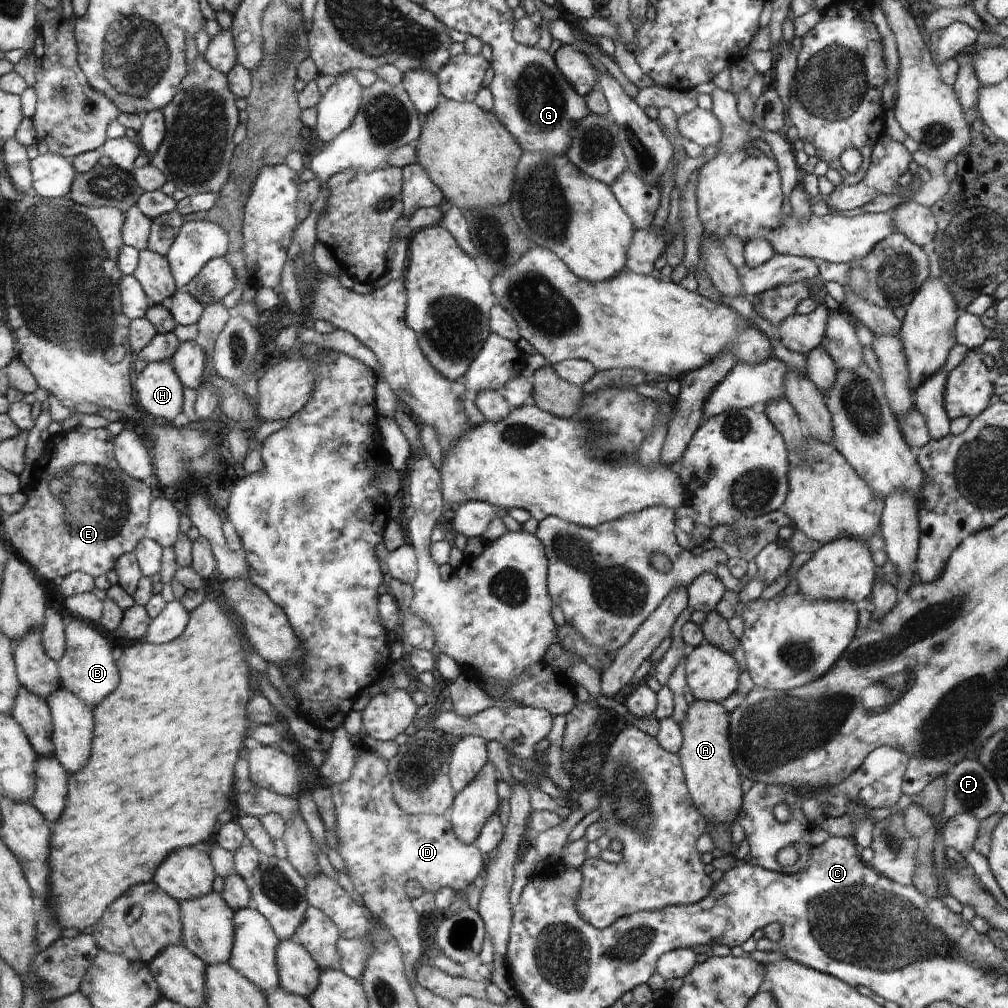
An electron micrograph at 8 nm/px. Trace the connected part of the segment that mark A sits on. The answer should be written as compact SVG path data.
M695 699L687 705L686 714L679 725L683 743L678 753L692 800L710 823L734 823L743 800L740 776L738 768L734 768L734 756L727 735L728 712L721 703Z

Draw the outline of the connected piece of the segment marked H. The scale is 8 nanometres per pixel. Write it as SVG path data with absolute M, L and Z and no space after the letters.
M171 361L150 363L136 381L142 408L160 422L173 423L184 412L184 387Z

